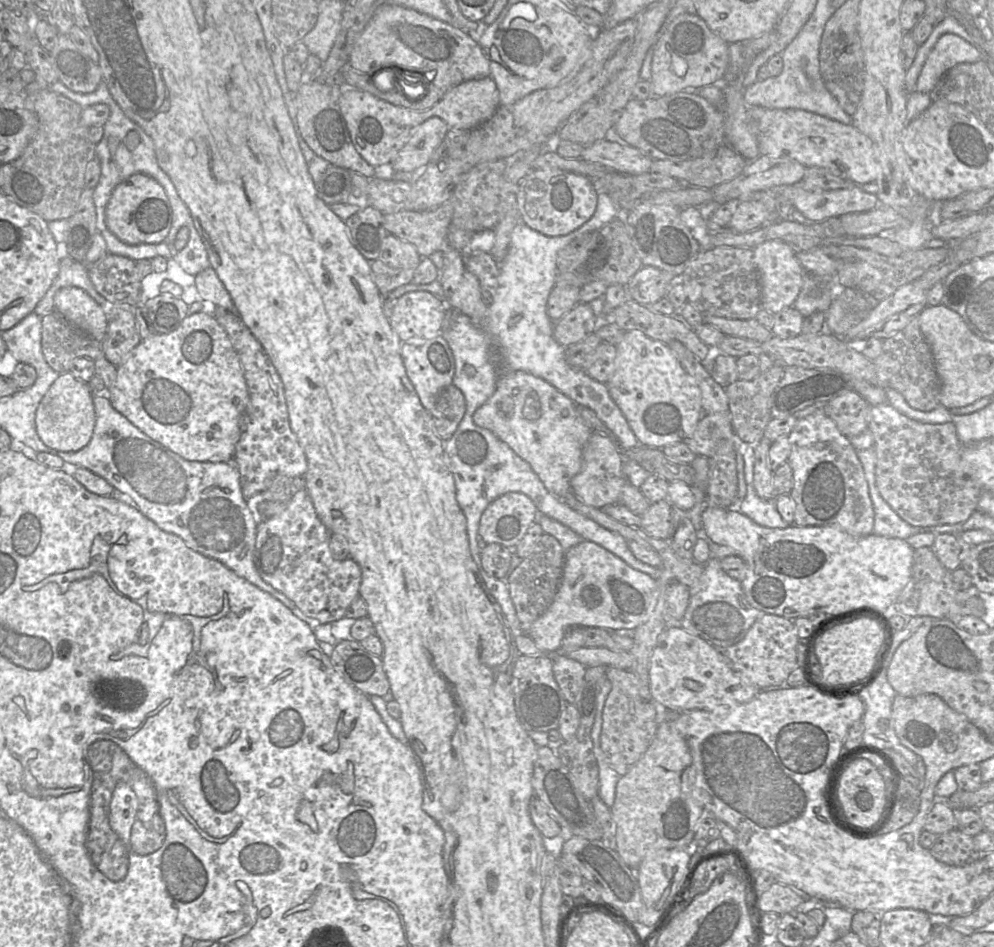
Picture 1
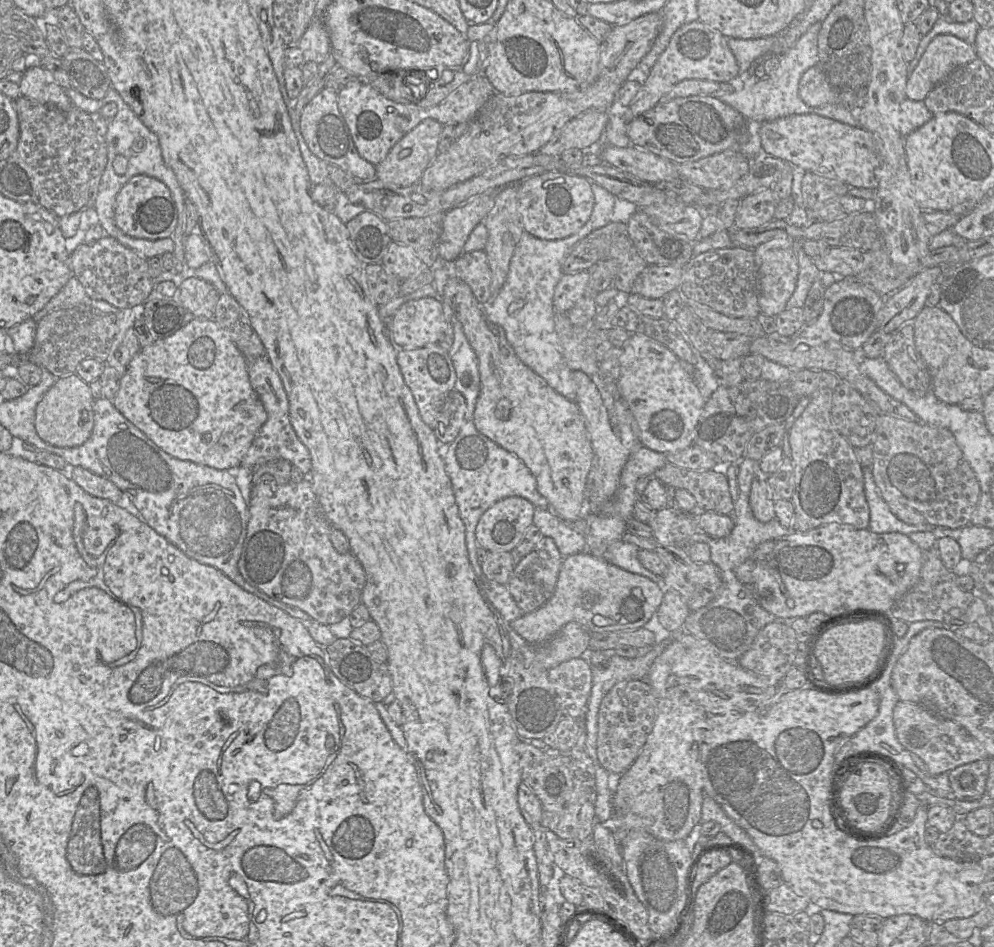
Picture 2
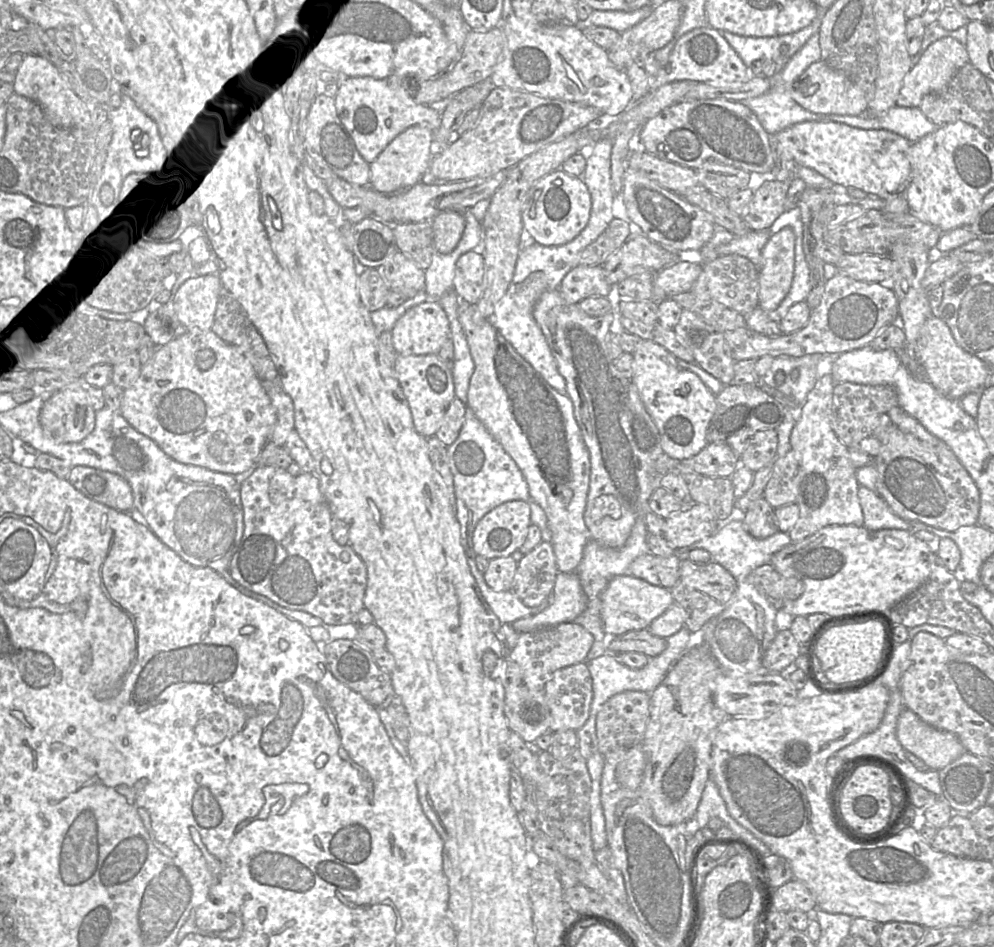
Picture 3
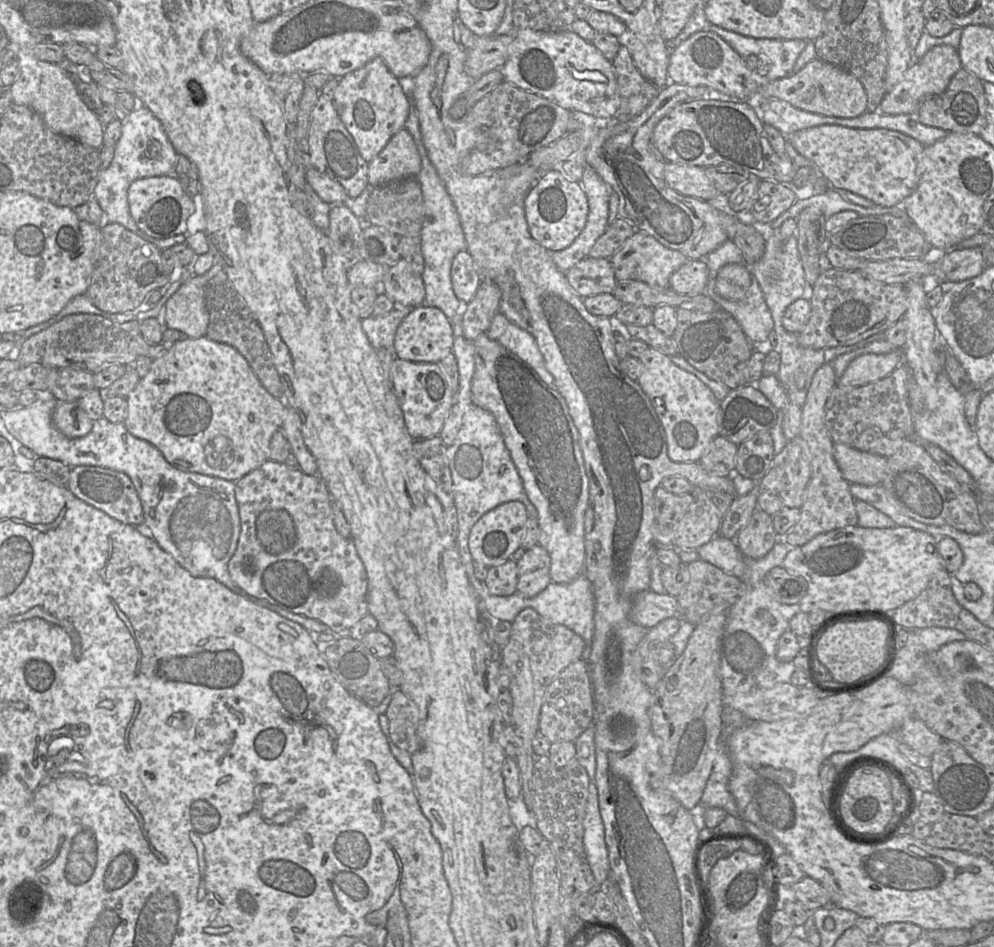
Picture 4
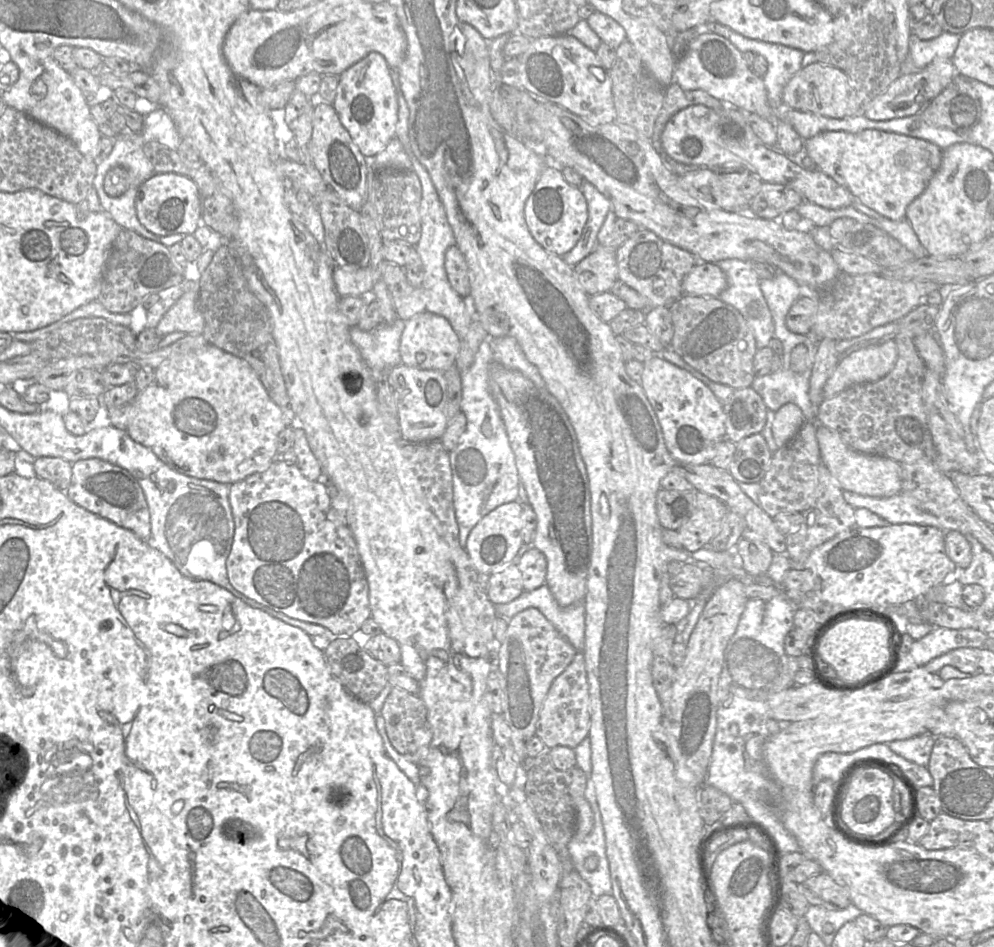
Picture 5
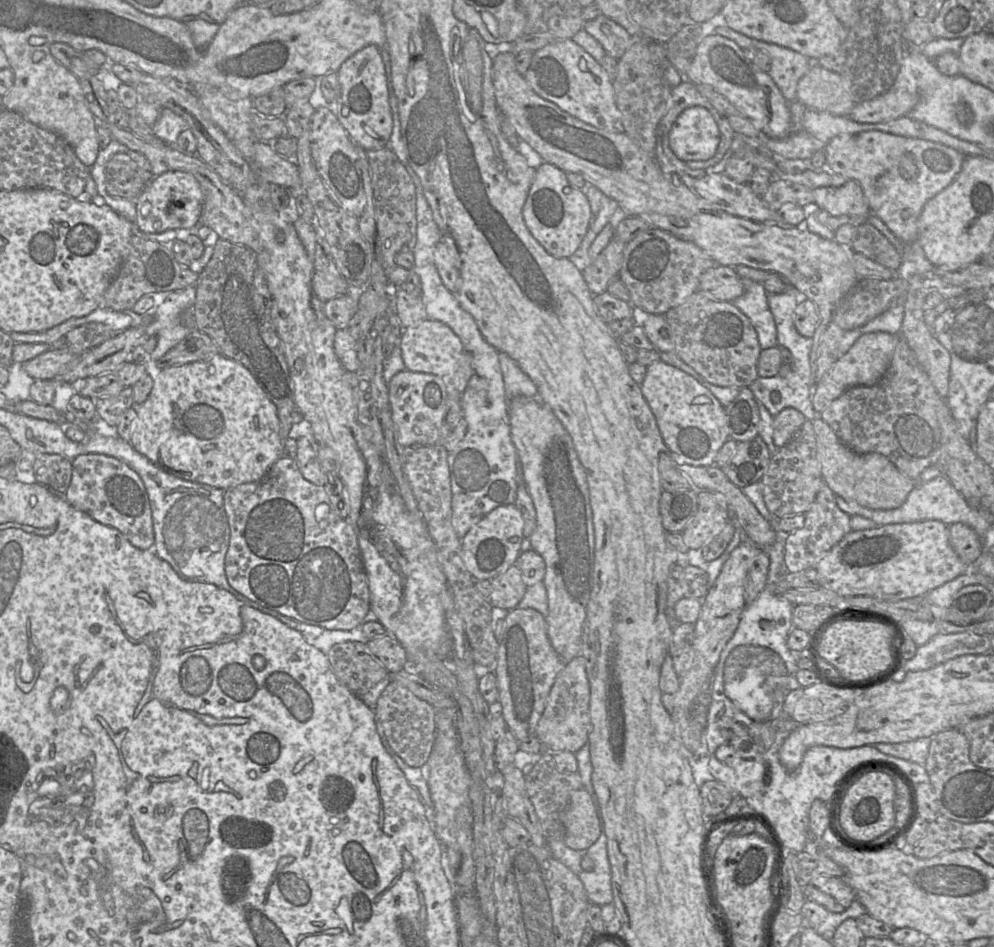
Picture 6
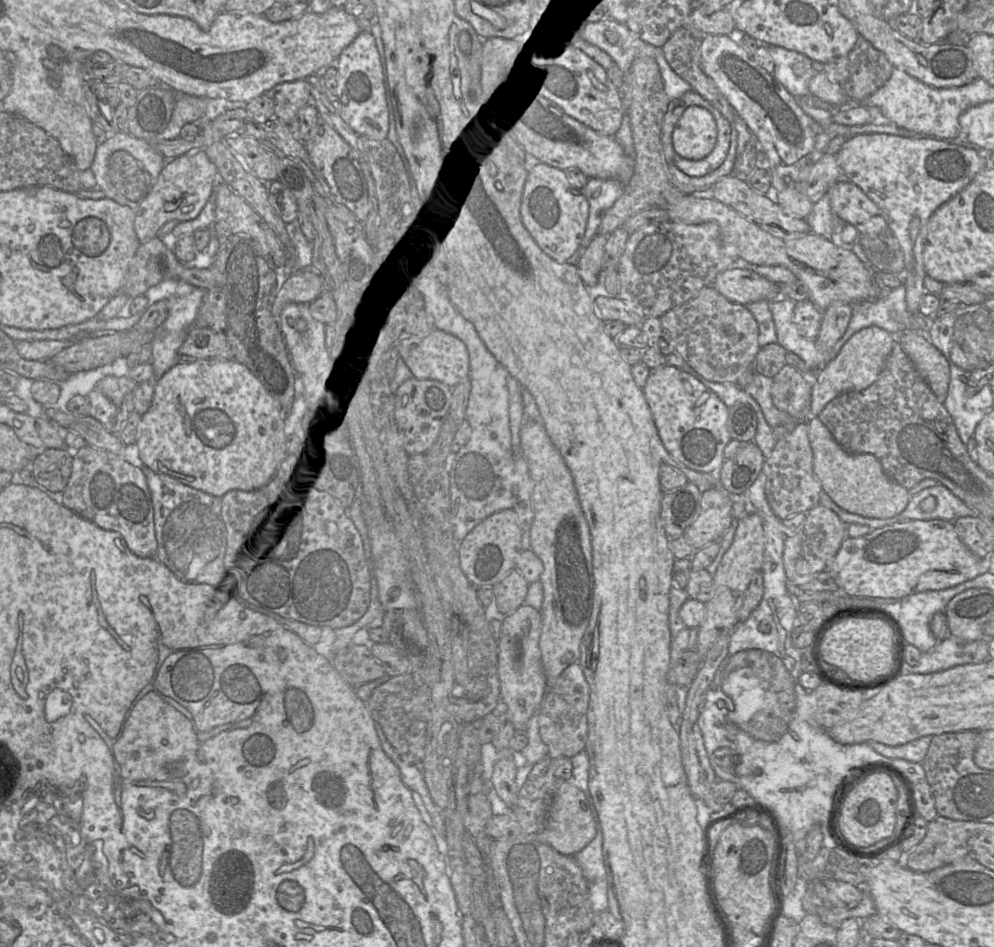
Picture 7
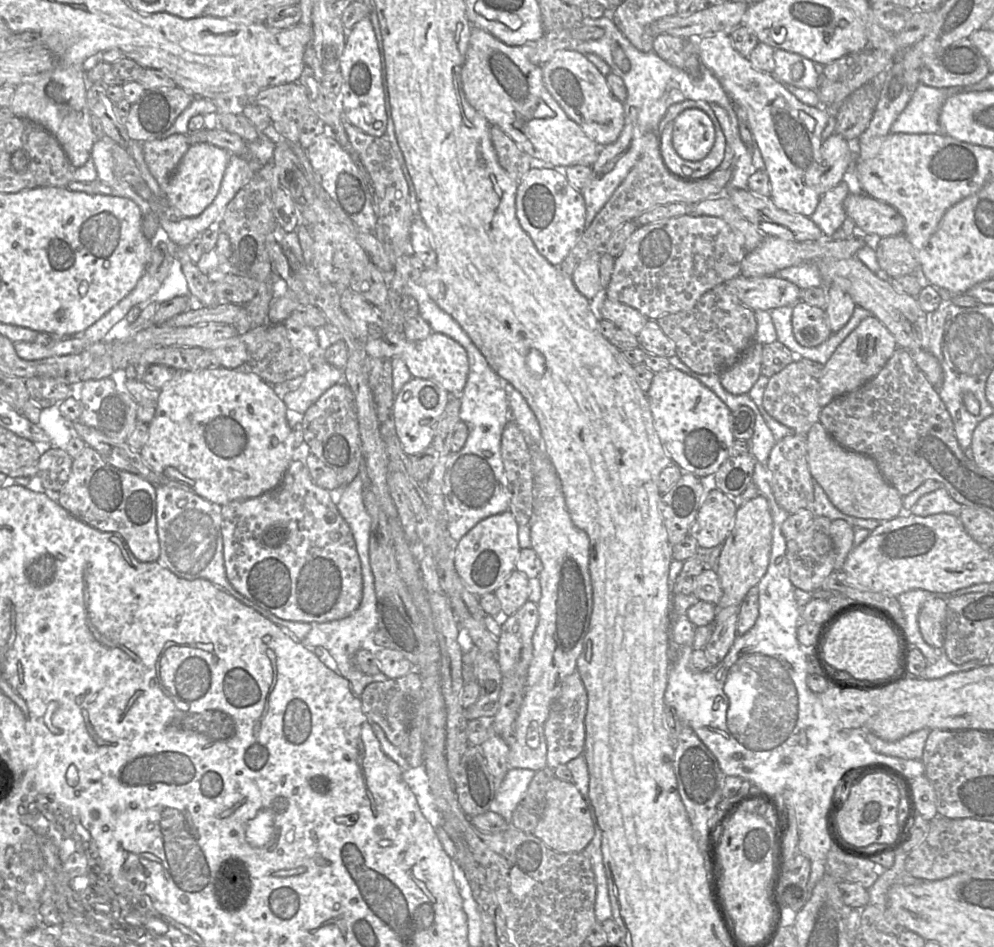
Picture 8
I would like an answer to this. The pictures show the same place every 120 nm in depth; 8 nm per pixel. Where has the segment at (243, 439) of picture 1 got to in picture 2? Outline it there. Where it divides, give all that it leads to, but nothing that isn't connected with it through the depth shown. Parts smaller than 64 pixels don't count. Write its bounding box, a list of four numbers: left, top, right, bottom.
[241,357,311,476]

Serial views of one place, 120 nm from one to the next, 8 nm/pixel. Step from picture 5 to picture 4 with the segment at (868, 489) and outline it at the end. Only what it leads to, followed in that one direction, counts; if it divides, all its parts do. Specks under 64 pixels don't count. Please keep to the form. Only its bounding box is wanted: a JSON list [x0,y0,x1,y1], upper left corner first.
[834,443,887,486]

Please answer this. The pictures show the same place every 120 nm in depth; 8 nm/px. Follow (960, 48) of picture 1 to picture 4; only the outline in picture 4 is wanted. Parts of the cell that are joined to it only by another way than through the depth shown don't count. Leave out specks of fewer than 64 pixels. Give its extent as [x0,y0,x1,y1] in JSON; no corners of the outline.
[879,44,961,115]

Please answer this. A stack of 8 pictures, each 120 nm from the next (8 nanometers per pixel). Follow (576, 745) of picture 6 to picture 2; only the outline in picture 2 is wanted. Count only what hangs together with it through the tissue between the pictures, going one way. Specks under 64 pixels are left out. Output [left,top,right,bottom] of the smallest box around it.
[548,657,592,721]

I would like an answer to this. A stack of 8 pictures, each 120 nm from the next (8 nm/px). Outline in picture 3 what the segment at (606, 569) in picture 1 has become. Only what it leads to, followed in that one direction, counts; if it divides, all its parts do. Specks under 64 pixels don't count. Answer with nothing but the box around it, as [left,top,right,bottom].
[511,572,674,636]

